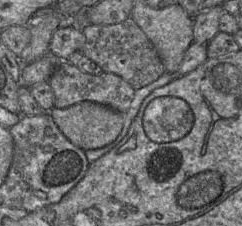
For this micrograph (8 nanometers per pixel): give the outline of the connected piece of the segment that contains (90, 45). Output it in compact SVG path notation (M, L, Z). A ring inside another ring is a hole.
M129 17L118 24L85 24L80 28L84 42L79 51L102 72L120 76L133 89L137 90L150 84L166 72L157 49L132 18Z

